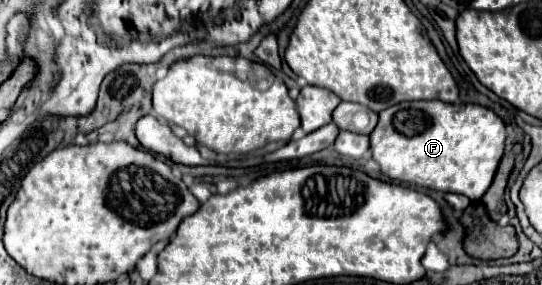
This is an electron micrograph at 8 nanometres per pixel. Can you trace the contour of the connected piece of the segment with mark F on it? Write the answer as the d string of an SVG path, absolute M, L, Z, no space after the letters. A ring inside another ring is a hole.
M404 101L378 113L376 129L370 133L370 151L382 175L392 181L462 193L478 201L492 183L504 153L504 141L506 129L502 119L482 105Z

